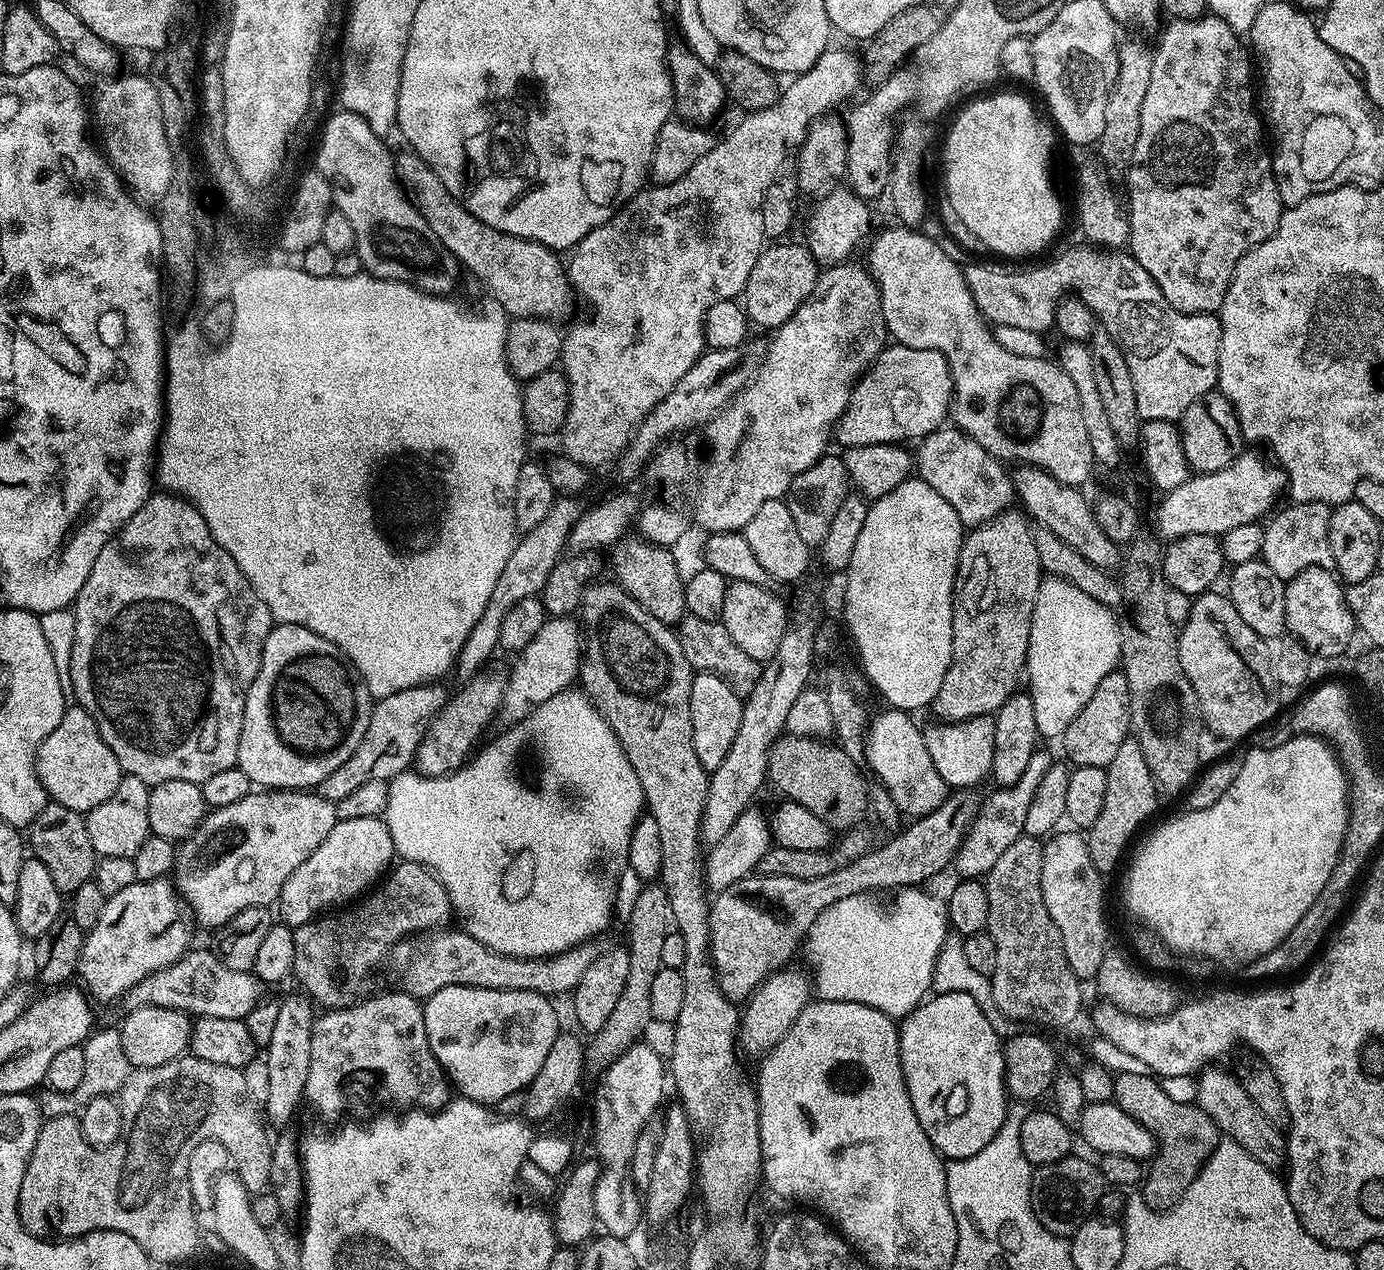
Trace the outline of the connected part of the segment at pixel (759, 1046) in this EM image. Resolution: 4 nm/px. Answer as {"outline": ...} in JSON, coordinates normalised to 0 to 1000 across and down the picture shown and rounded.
{"outline":[[[567,761],[553,770],[537,791],[533,822],[543,831],[548,832],[560,824],[566,817],[568,811],[571,811],[574,802],[577,802],[577,798],[579,798],[581,793],[585,790],[588,781],[587,772],[583,765],[577,765],[572,761]]]}

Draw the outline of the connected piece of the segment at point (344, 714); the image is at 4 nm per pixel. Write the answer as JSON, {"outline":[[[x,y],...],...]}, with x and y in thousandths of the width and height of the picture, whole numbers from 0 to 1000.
{"outline":[[[199,491],[196,499],[192,502],[191,511],[189,512],[188,527],[181,540],[179,549],[178,550],[175,578],[173,579],[173,587],[172,587],[172,603],[182,613],[183,618],[187,619],[191,622],[228,621],[233,616],[233,613],[241,609],[241,606],[244,606],[244,603],[247,603],[247,600],[250,600],[250,597],[253,597],[253,594],[256,594],[256,591],[259,591],[259,584],[262,584],[262,578],[264,578],[264,572],[267,572],[270,554],[270,549],[267,546],[267,543],[260,532],[260,529],[251,521],[251,519],[249,517],[249,514],[244,512],[244,509],[241,509],[241,506],[238,506],[218,493]]]}

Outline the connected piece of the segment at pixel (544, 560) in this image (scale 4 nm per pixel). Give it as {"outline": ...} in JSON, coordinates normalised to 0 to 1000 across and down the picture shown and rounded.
{"outline":[[[402,393],[399,401],[395,405],[395,408],[392,408],[392,411],[386,414],[386,417],[379,419],[375,423],[366,446],[363,446],[363,452],[360,452],[360,459],[357,461],[357,465],[354,467],[354,474],[351,474],[351,480],[348,480],[348,487],[342,490],[342,496],[340,496],[332,514],[329,516],[329,531],[337,534],[348,528],[355,520],[353,519],[355,518],[355,513],[358,514],[361,511],[363,489],[365,488],[366,483],[374,474],[377,474],[377,471],[389,469],[393,465],[395,455],[397,455],[397,449],[400,449],[402,442],[405,440],[412,417],[419,407],[421,398],[416,394],[418,393]]]}

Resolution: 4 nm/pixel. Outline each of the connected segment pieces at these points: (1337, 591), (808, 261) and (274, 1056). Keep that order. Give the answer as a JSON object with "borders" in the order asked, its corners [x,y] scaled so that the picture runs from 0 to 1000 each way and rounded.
{"borders":[[[[944,447],[941,452],[936,454],[934,457],[928,461],[929,468],[929,494],[933,500],[936,501],[945,510],[949,517],[968,516],[973,512],[975,501],[978,499],[980,493],[980,487],[974,479],[973,463],[967,456],[965,450],[959,447]]],[[[558,191],[549,199],[548,206],[545,206],[545,213],[542,213],[542,219],[539,219],[539,225],[536,231],[536,242],[540,246],[541,253],[549,258],[560,260],[566,257],[569,252],[579,241],[579,238],[587,231],[590,224],[591,209],[585,197],[580,191],[566,192],[569,191]]],[[[222,783],[204,785],[201,795],[198,815],[192,824],[194,828],[194,861],[189,863],[189,876],[197,889],[205,888],[211,882],[214,872],[220,866],[221,849],[224,846],[224,817],[227,806],[227,791]]]]}

